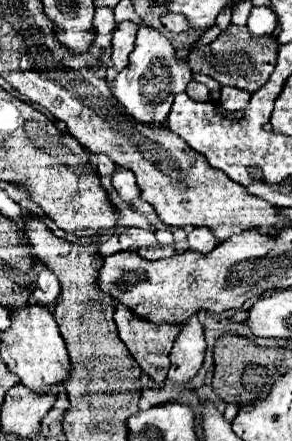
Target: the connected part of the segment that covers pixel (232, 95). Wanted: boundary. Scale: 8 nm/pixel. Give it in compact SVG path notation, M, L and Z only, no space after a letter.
M221 87L221 99L219 105L223 105L227 111L239 111L249 103L249 93L235 89L235 87Z

